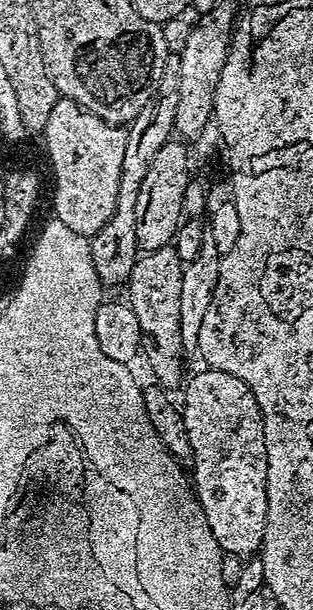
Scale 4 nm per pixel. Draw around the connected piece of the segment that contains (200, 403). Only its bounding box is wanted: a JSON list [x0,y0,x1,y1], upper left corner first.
[180,369,268,557]

